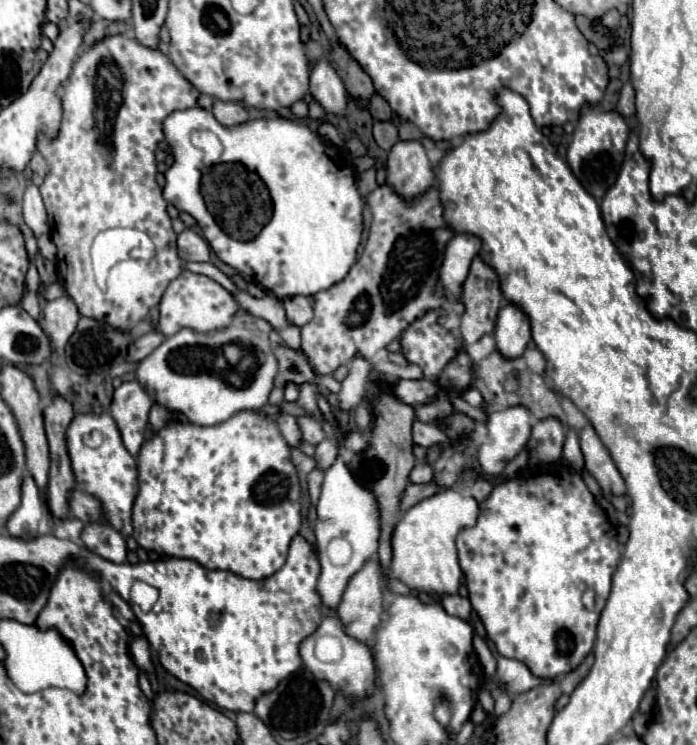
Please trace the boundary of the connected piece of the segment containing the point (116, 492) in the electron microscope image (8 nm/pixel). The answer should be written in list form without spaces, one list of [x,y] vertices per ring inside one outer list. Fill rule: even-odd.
[[[83,413],[83,415],[75,415],[69,429],[67,429],[67,449],[69,449],[69,457],[71,457],[71,467],[73,467],[73,475],[77,485],[85,491],[95,495],[105,511],[105,517],[109,519],[107,523],[117,529],[123,537],[129,537],[133,533],[133,525],[131,525],[131,509],[133,509],[133,501],[135,495],[139,491],[139,481],[137,481],[137,459],[129,455],[129,451],[123,447],[121,435],[119,435],[119,427],[115,423],[115,419],[109,413],[101,413],[101,415],[93,415],[93,413]],[[93,429],[103,431],[103,445],[97,449],[89,449],[83,445],[81,437]]]

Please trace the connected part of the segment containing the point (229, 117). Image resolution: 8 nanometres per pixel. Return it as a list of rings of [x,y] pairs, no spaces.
[[[213,99],[213,107],[211,113],[215,115],[215,119],[225,125],[225,127],[233,127],[239,123],[245,123],[249,119],[245,107],[241,103],[233,103],[233,101],[219,101]]]

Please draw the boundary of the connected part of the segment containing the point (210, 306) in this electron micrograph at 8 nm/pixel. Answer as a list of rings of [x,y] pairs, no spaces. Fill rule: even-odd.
[[[183,269],[183,273],[169,283],[167,291],[161,297],[159,327],[165,335],[173,335],[183,327],[189,327],[195,331],[211,331],[211,329],[229,325],[233,321],[233,313],[237,309],[239,309],[239,305],[235,303],[233,295],[229,291],[225,291],[217,281]]]

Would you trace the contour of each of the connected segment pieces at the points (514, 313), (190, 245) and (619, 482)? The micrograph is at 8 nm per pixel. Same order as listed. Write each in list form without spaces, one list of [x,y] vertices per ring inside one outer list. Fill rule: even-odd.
[[[507,303],[499,311],[499,317],[495,323],[495,339],[497,339],[497,349],[507,359],[519,357],[529,345],[531,323],[529,323],[529,317],[515,303]]]
[[[185,229],[177,237],[179,257],[185,261],[209,261],[209,243],[195,231]]]
[[[585,425],[579,433],[579,445],[585,459],[585,469],[597,479],[605,493],[625,495],[625,481],[619,475],[609,451],[603,447],[591,425]]]

